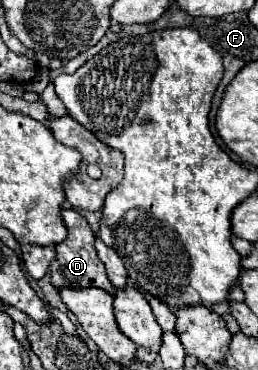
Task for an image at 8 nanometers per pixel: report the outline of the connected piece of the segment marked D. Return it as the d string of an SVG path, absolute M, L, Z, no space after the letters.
M74 209L62 211L62 221L68 229L68 235L62 243L56 245L56 259L50 263L50 281L52 281L52 285L56 289L62 289L62 287L70 287L70 289L98 287L98 289L104 289L110 295L114 295L116 287L110 283L110 279L104 271L104 263L98 259L98 255L94 251L94 233L92 233L88 221Z

